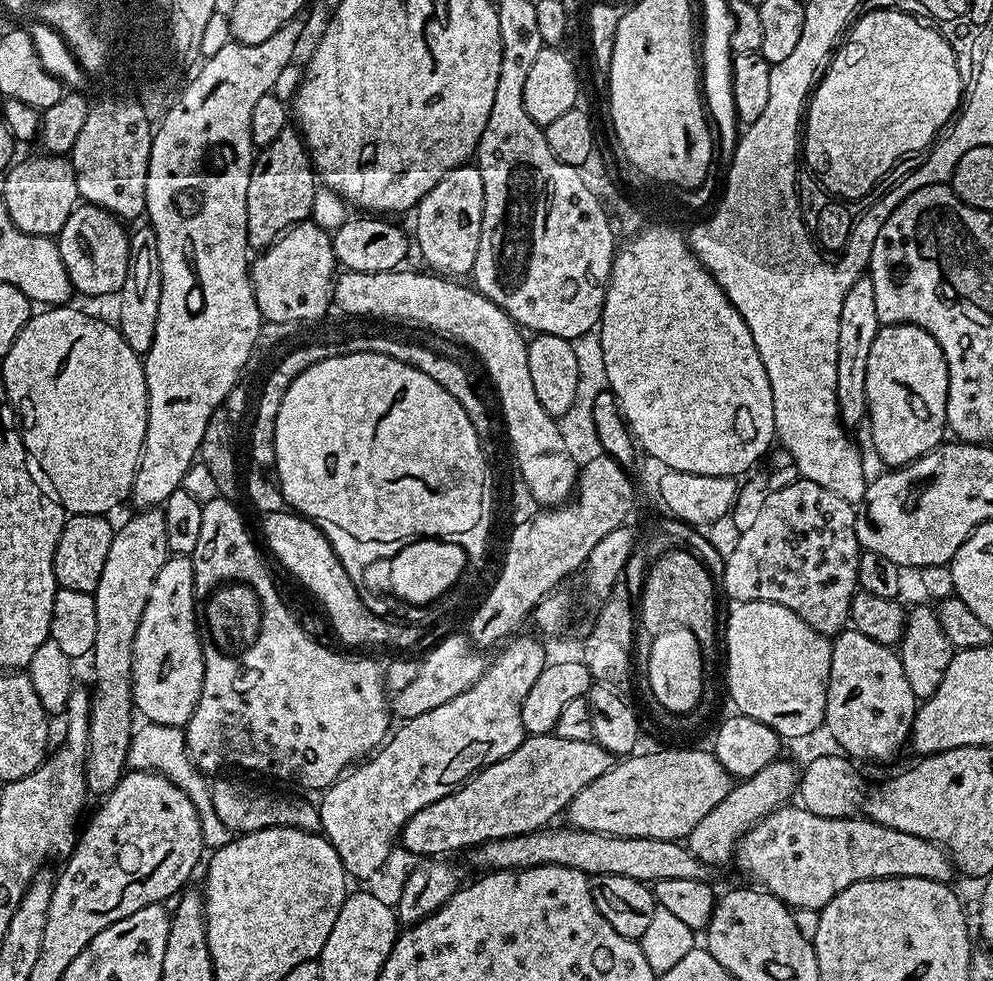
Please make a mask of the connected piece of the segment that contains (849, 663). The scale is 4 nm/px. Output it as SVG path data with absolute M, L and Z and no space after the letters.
M845 630L832 640L824 724L841 753L856 762L890 759L909 743L917 707L914 690L906 682L906 670L902 670L899 655L889 645L874 642L874 638L855 630Z

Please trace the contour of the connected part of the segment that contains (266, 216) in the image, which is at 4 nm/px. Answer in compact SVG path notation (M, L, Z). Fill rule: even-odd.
M295 127L283 128L274 142L259 149L250 174L250 190L246 190L246 226L248 227L248 247L263 250L280 239L295 224L303 224L311 217L314 198L318 191L318 177L312 166L312 157L304 147L304 137Z

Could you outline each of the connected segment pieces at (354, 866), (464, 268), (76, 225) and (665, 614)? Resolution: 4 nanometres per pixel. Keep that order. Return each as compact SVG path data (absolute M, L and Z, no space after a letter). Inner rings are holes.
M532 636L511 640L499 649L500 657L485 667L474 686L458 694L458 698L450 698L450 702L435 710L426 710L426 714L418 714L418 718L403 721L399 725L400 729L397 732L395 729L387 737L379 751L356 766L361 768L353 767L347 774L341 775L336 783L323 789L321 796L324 797L318 800L322 834L332 843L334 850L338 850L338 858L342 858L342 866L349 877L370 879L387 862L392 852L392 843L397 843L406 822L410 822L418 810L430 806L430 802L438 802L438 798L450 794L453 788L475 776L487 764L506 758L518 750L520 743L525 740L520 704L526 698L530 686L534 686L538 680L538 674L542 674L546 657L543 646Z
M474 164L460 165L448 171L437 186L420 199L414 209L414 244L420 247L421 258L433 273L448 278L464 278L471 273L474 258L478 258L478 242L482 238L484 200L481 172Z
M81 203L66 218L66 226L62 226L58 237L62 262L66 262L66 274L70 274L70 282L77 293L84 296L108 296L119 293L124 287L124 279L128 273L128 237L129 229L124 229L119 216L108 212L105 208L90 203Z
M668 551L653 560L644 577L638 599L638 620L651 630L679 626L690 630L698 638L700 651L711 654L718 644L716 606L718 588L699 557L685 551ZM717 629L717 632L716 632Z

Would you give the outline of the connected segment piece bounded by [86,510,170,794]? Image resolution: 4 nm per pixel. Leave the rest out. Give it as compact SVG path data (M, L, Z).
M140 510L124 525L117 527L112 534L110 554L106 554L106 567L102 570L102 578L98 578L95 590L94 614L98 614L98 630L94 634L94 646L90 653L92 672L96 675L96 693L90 696L88 709L88 773L89 793L107 794L112 791L128 764L128 748L134 731L134 701L132 698L132 659L134 658L134 642L138 628L142 622L142 614L146 610L146 602L150 598L150 590L154 590L154 578L158 578L158 570L170 558L166 542L166 522L163 511Z

